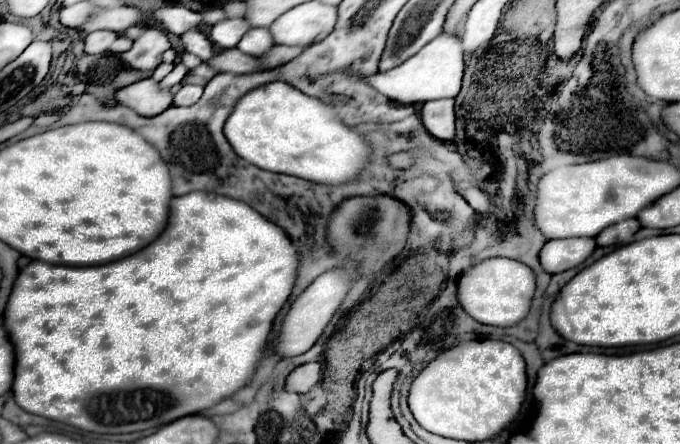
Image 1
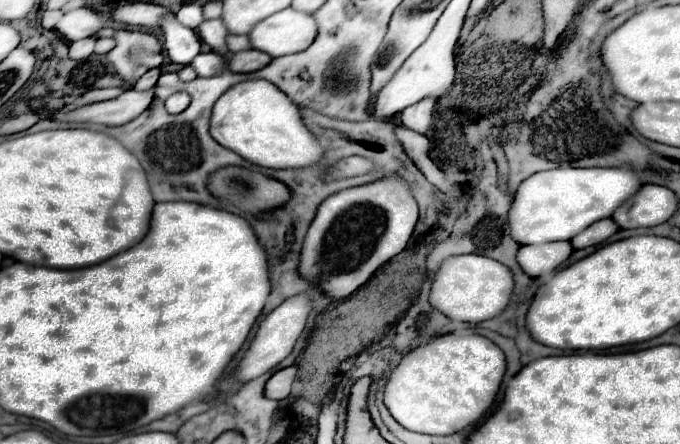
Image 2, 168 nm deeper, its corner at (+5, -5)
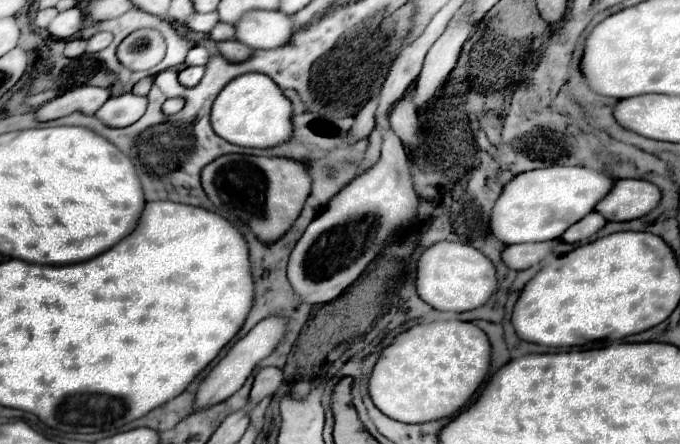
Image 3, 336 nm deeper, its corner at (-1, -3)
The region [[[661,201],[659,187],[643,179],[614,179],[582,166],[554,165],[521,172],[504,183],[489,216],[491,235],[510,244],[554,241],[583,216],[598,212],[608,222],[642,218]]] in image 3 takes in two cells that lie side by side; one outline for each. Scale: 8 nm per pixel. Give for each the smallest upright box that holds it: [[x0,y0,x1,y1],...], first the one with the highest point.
[[489,165,614,244],[594,179,661,222]]

